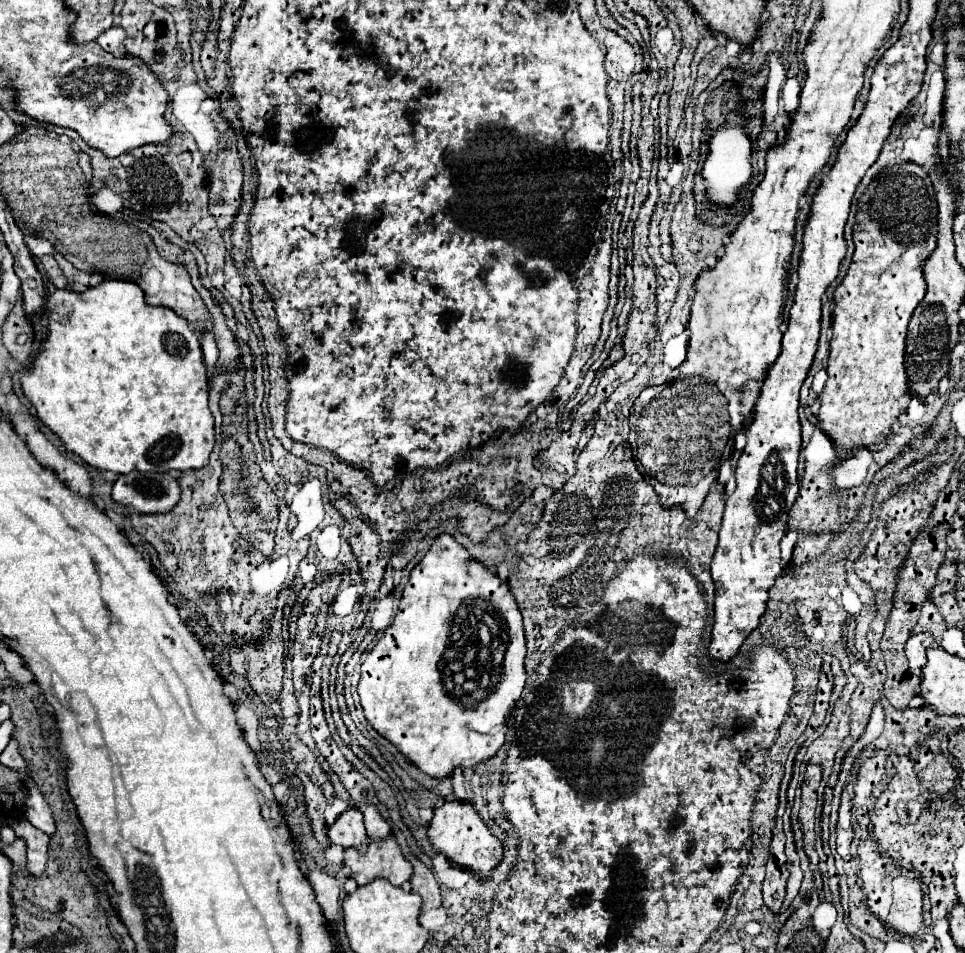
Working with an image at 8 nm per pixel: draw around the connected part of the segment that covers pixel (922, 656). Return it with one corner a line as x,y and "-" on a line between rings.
914,634
906,642
906,656
910,662
910,668
914,672
920,672
920,668
926,662
926,648
934,644
934,638
930,634

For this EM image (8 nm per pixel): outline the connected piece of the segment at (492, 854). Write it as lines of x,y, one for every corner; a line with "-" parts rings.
450,800
450,802
444,802
442,806
438,806
434,810
434,818
428,826
428,838
438,852
446,854
448,860
458,862
460,866
476,872
482,878
490,876
490,870
502,860
500,840
496,840
496,836
480,820
480,814
476,812
476,808
472,808
470,802

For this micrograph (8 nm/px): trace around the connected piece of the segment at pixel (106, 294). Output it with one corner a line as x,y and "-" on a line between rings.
104,280
102,284
88,288
86,292
70,292
70,290
56,290
50,294
50,302
46,302
46,310
50,314
50,326
46,344
40,350
38,358
32,364
32,370
24,374
22,378
22,390
26,398
32,402
32,406
38,412
38,418
56,432
66,450
78,454
86,464
98,468
98,470
112,470
118,474
128,474
132,470
140,472
170,472
170,470
196,470
204,468
208,464
208,458
214,448
214,418
208,408
208,376
204,366
204,354
200,348
198,334
190,328
188,320
172,312
170,308
162,306
150,306
144,300
144,292
138,284
128,280

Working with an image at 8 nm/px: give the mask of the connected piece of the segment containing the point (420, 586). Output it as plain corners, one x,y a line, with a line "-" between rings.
448,532
434,538
426,556
410,572
398,614
362,662
360,704
372,728
388,738
422,772
444,778
456,766
476,766
504,744
506,720
522,694
526,640
522,614
506,582
456,542

